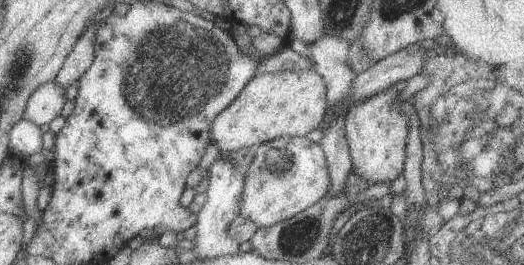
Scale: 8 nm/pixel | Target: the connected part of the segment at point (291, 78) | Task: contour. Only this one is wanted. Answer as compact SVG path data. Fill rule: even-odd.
M286 70L256 75L246 84L240 95L216 116L211 125L211 141L222 153L231 153L242 147L257 148L280 136L306 136L310 131L321 128L327 110L327 85L316 70Z

